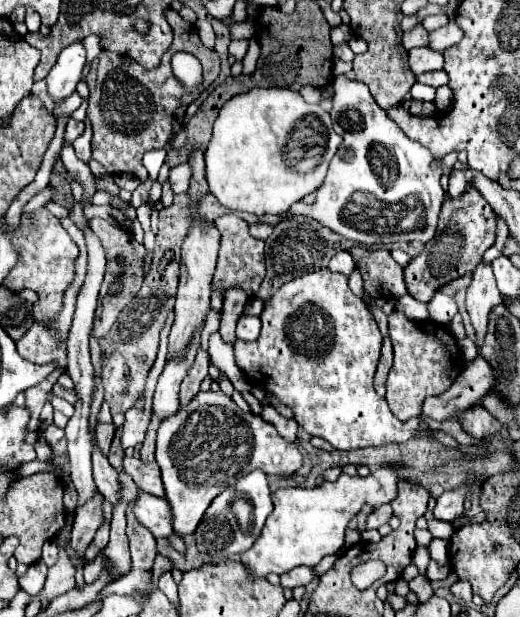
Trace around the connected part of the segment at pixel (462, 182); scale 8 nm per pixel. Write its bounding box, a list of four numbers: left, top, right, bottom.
[447,171,468,196]

